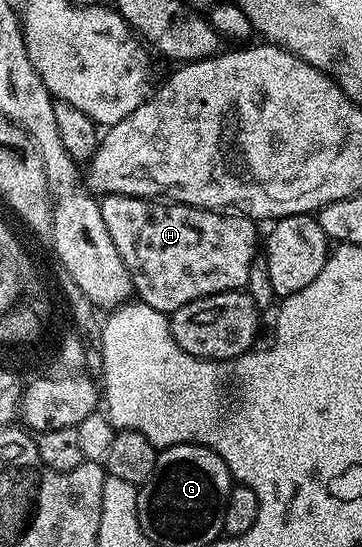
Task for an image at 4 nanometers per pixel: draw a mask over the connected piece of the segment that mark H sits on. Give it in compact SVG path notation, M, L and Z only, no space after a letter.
M106 194L99 199L102 224L110 232L118 256L132 274L135 297L158 312L171 315L199 298L221 294L227 290L244 290L251 262L257 256L256 226L253 219L239 212L204 210L200 206L184 206L171 200L131 198L125 194Z

